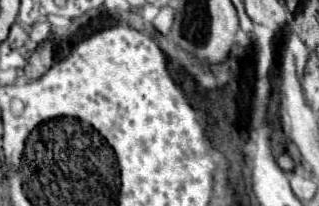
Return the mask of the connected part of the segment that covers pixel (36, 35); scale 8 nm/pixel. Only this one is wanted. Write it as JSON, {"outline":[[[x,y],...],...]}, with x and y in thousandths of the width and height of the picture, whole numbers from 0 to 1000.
{"outline":[[[122,102],[122,112],[103,121],[91,189],[97,189],[103,209],[129,209],[129,199],[141,199],[154,170],[160,170],[160,112],[147,112],[147,102]]]}

